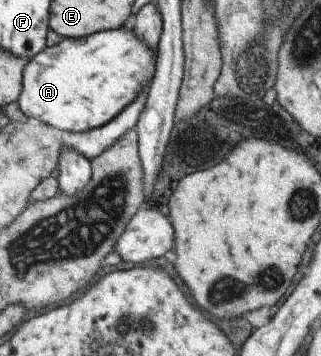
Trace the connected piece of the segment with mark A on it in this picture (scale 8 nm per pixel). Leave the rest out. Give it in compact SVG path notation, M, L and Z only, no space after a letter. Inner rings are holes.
M123 26L103 30L83 38L62 38L51 47L43 47L22 72L21 94L17 106L28 120L45 123L63 132L82 133L113 120L125 106L129 106L139 92L146 94L155 72L157 48L149 50L141 40L133 36L133 30Z

